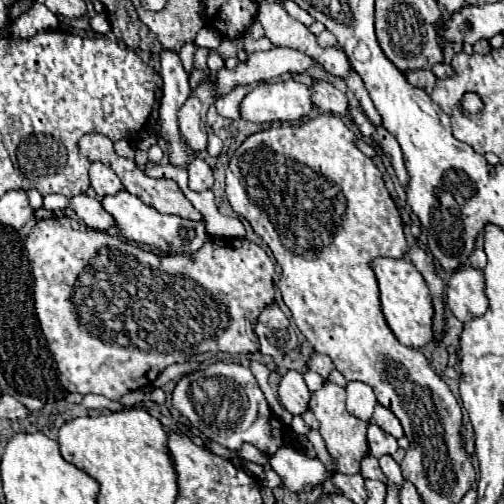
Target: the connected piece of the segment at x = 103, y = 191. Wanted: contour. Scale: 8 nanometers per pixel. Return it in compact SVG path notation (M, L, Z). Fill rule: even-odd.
M91 163L89 179L91 179L91 187L97 193L97 199L103 199L107 195L115 195L123 189L123 183L119 181L117 175L113 175L113 169L105 167L103 163Z

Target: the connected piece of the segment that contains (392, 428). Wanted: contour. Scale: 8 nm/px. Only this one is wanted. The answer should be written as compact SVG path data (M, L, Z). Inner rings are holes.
M375 405L375 413L373 413L373 419L375 419L375 423L383 429L383 431L387 431L389 435L393 435L395 439L399 439L399 437L403 437L403 427L401 427L401 423L399 423L399 419L387 409L387 407L383 407L383 405Z

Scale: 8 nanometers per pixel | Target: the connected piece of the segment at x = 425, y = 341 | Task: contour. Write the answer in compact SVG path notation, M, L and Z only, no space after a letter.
M375 259L373 271L381 289L383 315L395 337L413 349L433 343L433 301L423 275L407 259Z

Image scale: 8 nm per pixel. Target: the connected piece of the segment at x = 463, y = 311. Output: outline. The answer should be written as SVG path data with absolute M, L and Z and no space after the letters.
M469 265L461 267L461 271L455 271L449 281L447 305L451 313L463 323L481 317L489 307L483 271L473 269Z

